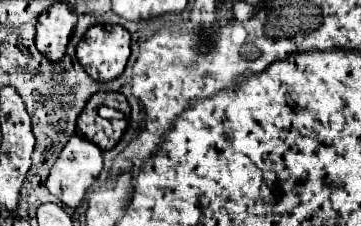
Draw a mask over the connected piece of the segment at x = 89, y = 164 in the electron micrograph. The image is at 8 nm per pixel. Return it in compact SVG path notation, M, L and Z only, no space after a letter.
M73 136L53 164L47 178L47 188L67 208L77 208L85 192L97 180L101 168L101 150L89 140Z

